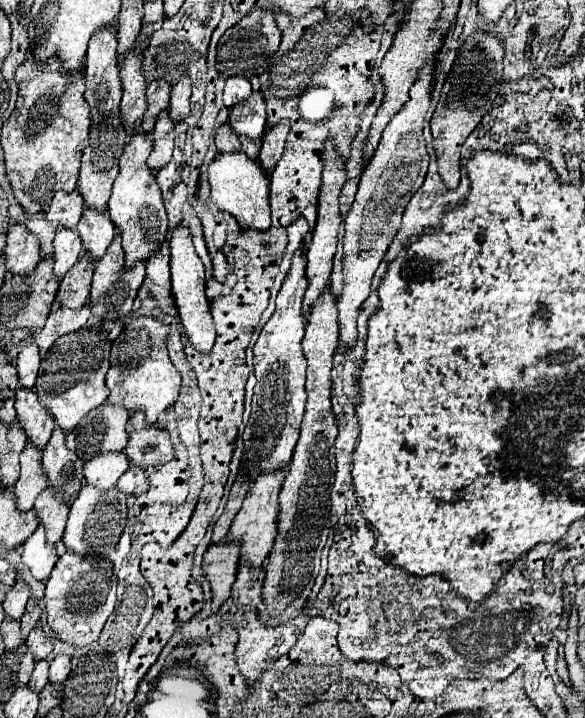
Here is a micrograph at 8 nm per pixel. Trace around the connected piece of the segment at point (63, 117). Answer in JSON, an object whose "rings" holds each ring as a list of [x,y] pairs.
{"rings":[[[29,56],[15,74],[19,86],[13,114],[1,128],[1,148],[5,154],[5,172],[15,200],[27,216],[45,212],[55,192],[71,192],[77,186],[81,154],[89,138],[89,106],[83,100],[83,72],[67,78],[59,70],[59,60],[37,64]]]}

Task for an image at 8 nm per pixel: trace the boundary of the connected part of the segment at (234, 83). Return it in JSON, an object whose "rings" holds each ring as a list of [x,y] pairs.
{"rings":[[[229,78],[225,82],[225,92],[223,92],[223,102],[227,108],[233,108],[235,104],[243,102],[251,94],[251,84],[245,78]]]}

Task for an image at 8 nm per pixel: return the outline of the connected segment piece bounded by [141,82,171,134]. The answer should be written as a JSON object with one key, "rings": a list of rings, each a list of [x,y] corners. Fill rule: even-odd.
{"rings":[[[151,82],[147,86],[147,112],[141,124],[143,134],[151,134],[159,112],[163,112],[169,106],[169,94],[171,94],[171,86],[167,82]]]}

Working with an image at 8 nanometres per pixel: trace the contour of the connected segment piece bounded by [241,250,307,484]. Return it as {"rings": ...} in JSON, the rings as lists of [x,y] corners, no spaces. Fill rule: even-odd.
{"rings":[[[303,250],[293,256],[291,270],[277,294],[277,308],[269,322],[263,326],[255,346],[253,346],[253,366],[255,366],[255,394],[253,412],[243,432],[243,456],[241,474],[253,484],[261,474],[273,474],[275,470],[287,470],[293,448],[299,438],[301,418],[305,410],[305,356],[301,350],[301,340],[305,334],[305,318],[301,316],[301,300],[307,288],[305,280],[305,256]]]}

